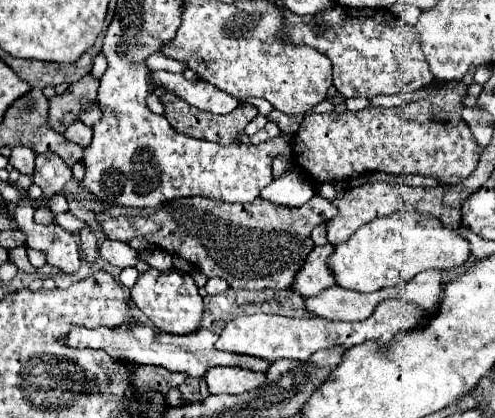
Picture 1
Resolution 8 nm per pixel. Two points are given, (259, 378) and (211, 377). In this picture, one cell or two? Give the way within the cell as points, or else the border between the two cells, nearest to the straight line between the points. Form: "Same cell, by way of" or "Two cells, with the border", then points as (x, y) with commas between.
Same cell, by way of (235, 379)

